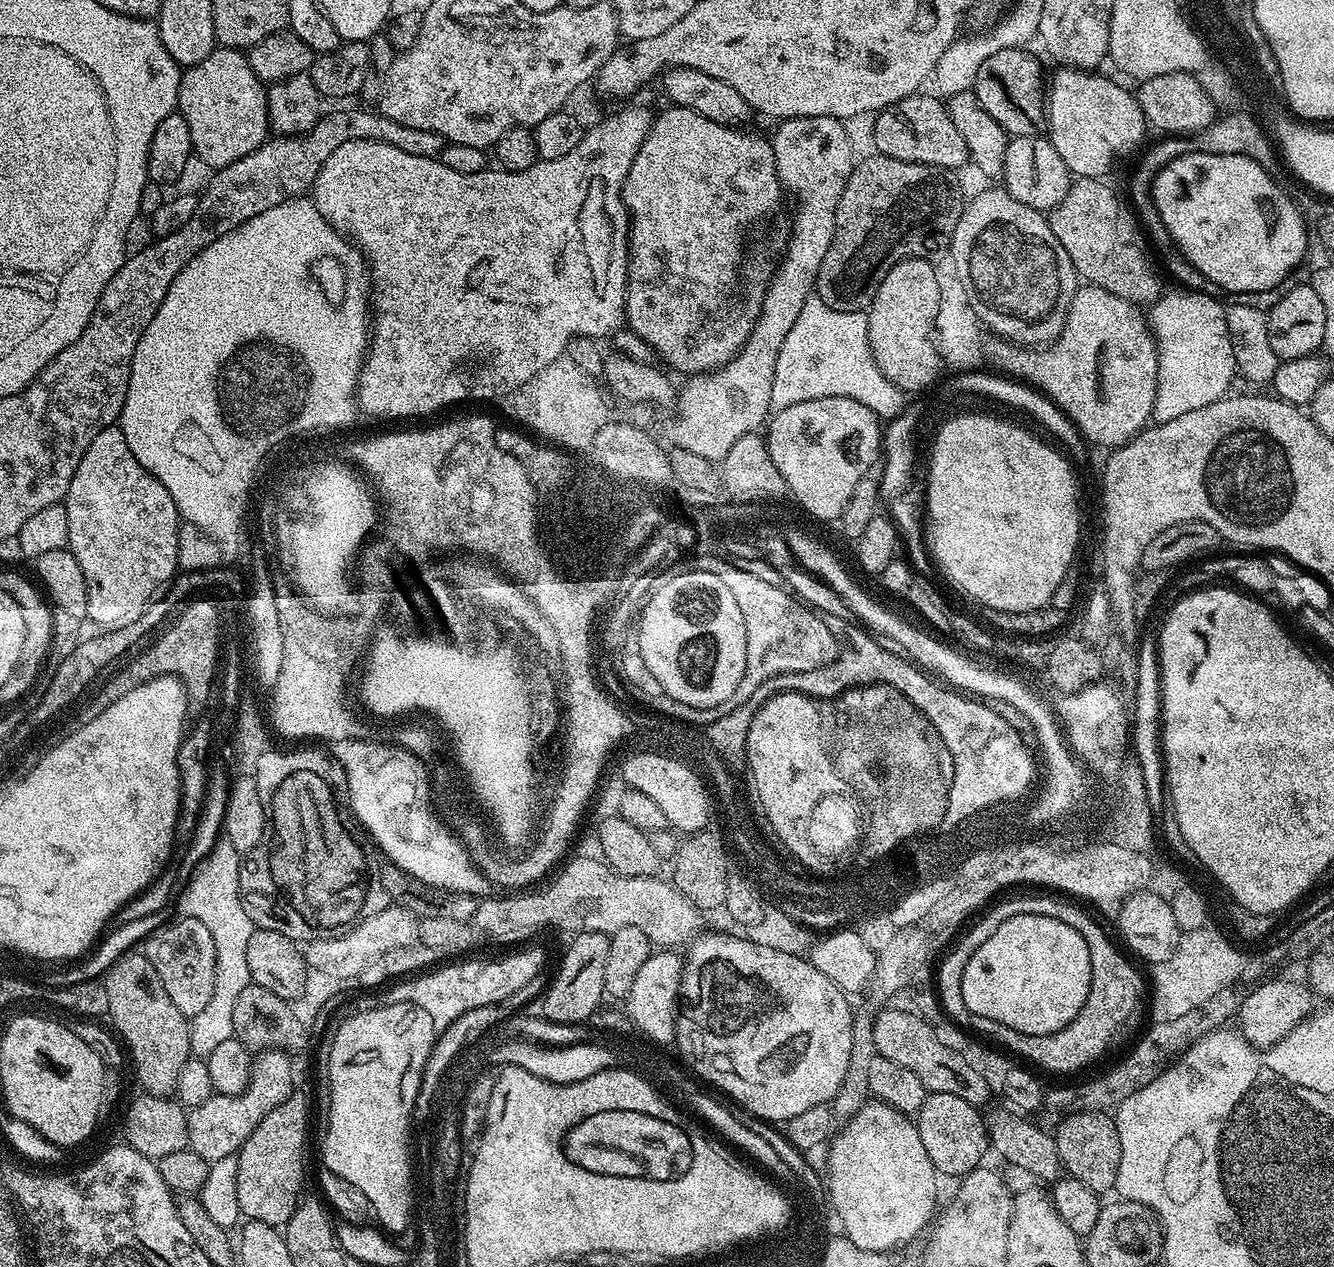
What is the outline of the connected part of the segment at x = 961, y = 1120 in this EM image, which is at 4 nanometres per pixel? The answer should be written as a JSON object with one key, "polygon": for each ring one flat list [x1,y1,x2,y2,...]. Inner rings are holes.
{"polygon":[[931,1093,925,1095,924,1105,918,1113,918,1127,922,1146,930,1154,930,1162,937,1173,963,1178,968,1172,981,1167,984,1155,990,1152,990,1137,981,1109,954,1094]]}

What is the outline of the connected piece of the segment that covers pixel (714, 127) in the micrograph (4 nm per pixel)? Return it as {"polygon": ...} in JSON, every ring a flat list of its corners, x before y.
{"polygon":[[669,107,655,121,648,143,637,154,628,181,624,184,624,203,630,213,630,259,628,261,628,287,626,289,626,324,632,327,644,340,653,340,656,348,668,359,672,368,684,374,710,372,731,360,756,328,756,320,764,309,764,299,772,281,772,274,786,247,785,233,780,233,780,203,786,197,776,171,776,154,767,139,747,136,736,126,719,124,689,108]]}

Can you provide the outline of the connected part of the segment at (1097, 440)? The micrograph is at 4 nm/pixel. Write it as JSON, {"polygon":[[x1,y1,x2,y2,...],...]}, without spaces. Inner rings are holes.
{"polygon":[[1085,283,1077,287,1064,329,1059,339,1051,344,1021,346,1003,338,992,339,996,340,988,340,983,345,987,363,992,363,991,367,997,373,1021,381,1048,397,1076,425,1089,445,1101,444,1107,450,1115,450,1139,436,1152,420,1160,355,1147,315,1137,305,1126,302,1126,298,1118,298,1118,294,1110,294,1094,284]]}

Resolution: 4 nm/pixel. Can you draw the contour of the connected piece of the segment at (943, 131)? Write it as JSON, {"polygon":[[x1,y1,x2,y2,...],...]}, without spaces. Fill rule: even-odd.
{"polygon":[[913,94,900,101,898,111,900,117,895,116,895,111,884,110,875,117,876,125,872,128,872,140,876,143,875,151,881,156,898,158,902,162,918,162,929,164,939,168,950,168,960,170,965,163,969,163,968,146,966,138,958,132,958,126,954,124,954,118,948,112,947,103,939,95,924,96,925,94]]}

